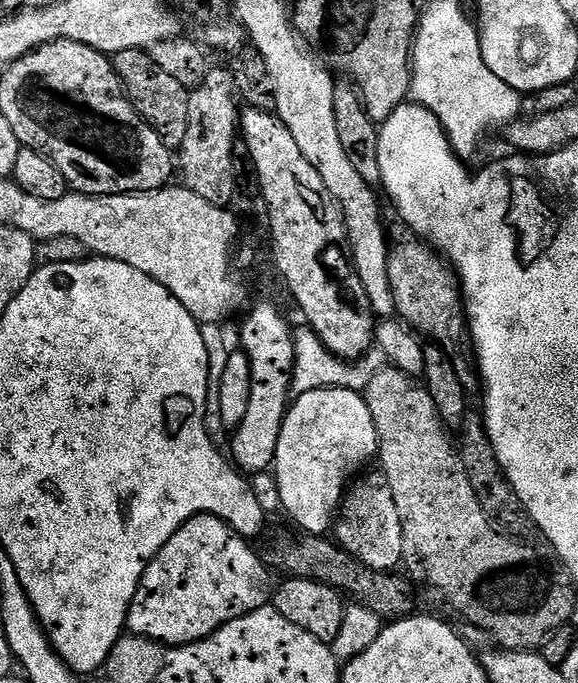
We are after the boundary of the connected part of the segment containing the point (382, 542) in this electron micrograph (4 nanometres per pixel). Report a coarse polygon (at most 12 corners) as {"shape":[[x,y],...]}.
{"shape":[[383,471],[347,489],[334,539],[379,572],[404,559],[402,518]]}

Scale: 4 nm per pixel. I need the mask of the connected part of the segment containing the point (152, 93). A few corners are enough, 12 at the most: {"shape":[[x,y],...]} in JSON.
{"shape":[[151,51],[111,62],[137,114],[168,149],[186,142],[189,89]]}

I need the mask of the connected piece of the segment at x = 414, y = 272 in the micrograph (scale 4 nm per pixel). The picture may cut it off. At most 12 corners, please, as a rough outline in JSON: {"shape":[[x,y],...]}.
{"shape":[[401,227],[388,266],[395,315],[482,381],[455,268]]}

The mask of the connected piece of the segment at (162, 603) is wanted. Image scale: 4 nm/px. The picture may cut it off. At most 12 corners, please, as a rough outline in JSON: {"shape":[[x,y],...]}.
{"shape":[[190,517],[146,566],[127,631],[193,644],[273,595],[257,549]]}

